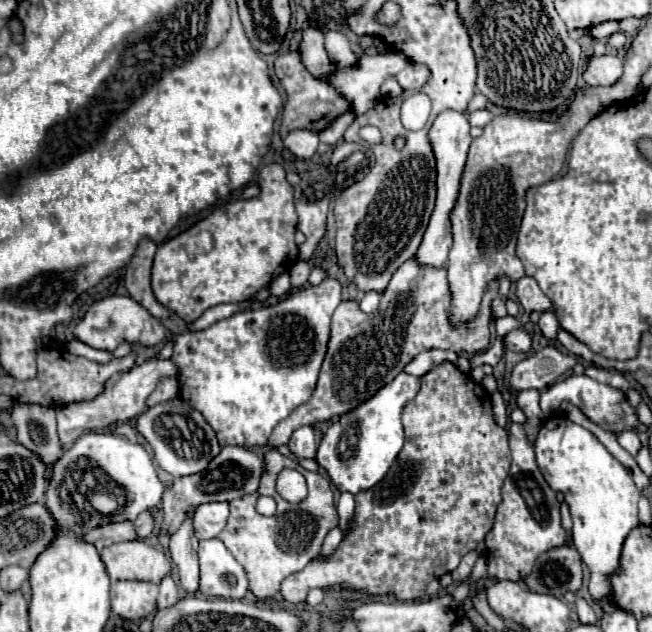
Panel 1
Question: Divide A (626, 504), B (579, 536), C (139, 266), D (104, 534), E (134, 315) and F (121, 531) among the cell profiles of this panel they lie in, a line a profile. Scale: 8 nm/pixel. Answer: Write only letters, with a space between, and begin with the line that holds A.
A B
C
D F
E

